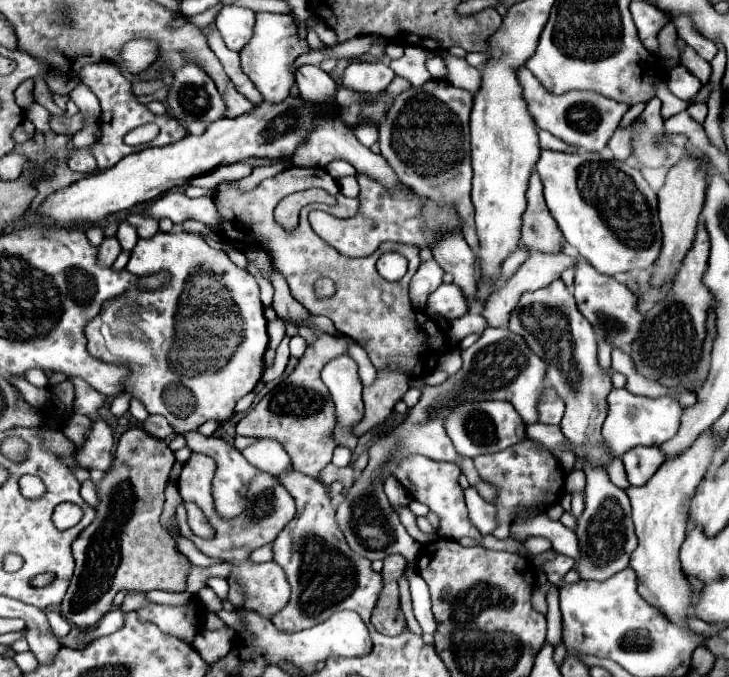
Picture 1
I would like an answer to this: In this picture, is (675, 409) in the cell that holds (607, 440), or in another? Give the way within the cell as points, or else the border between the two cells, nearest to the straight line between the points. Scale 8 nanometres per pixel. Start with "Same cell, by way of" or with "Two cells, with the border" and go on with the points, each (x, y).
Same cell, by way of (641, 424)

